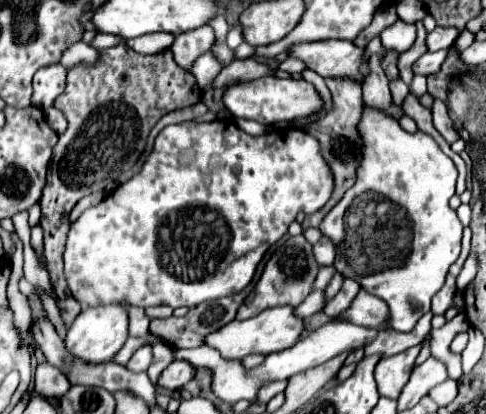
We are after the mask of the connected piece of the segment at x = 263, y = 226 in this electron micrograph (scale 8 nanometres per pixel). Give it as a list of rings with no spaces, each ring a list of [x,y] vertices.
[[[212,120],[212,122],[182,122],[182,124],[170,124],[166,126],[156,142],[154,150],[148,156],[144,168],[140,174],[136,174],[132,180],[116,188],[106,200],[102,200],[98,206],[92,206],[82,212],[82,216],[72,222],[68,240],[66,240],[66,250],[64,250],[64,276],[66,284],[70,288],[70,294],[82,304],[82,306],[106,306],[106,304],[122,304],[122,306],[138,306],[138,308],[148,308],[148,306],[188,306],[194,308],[200,302],[206,300],[216,300],[224,298],[230,294],[236,294],[246,288],[246,284],[252,280],[258,262],[270,248],[270,244],[278,242],[286,232],[290,222],[296,218],[300,210],[306,214],[312,214],[320,210],[330,194],[332,194],[332,172],[326,168],[324,158],[320,156],[320,146],[318,140],[304,134],[302,130],[296,128],[282,128],[282,130],[272,130],[266,136],[250,136],[244,130],[240,130],[234,122],[230,120]]]

